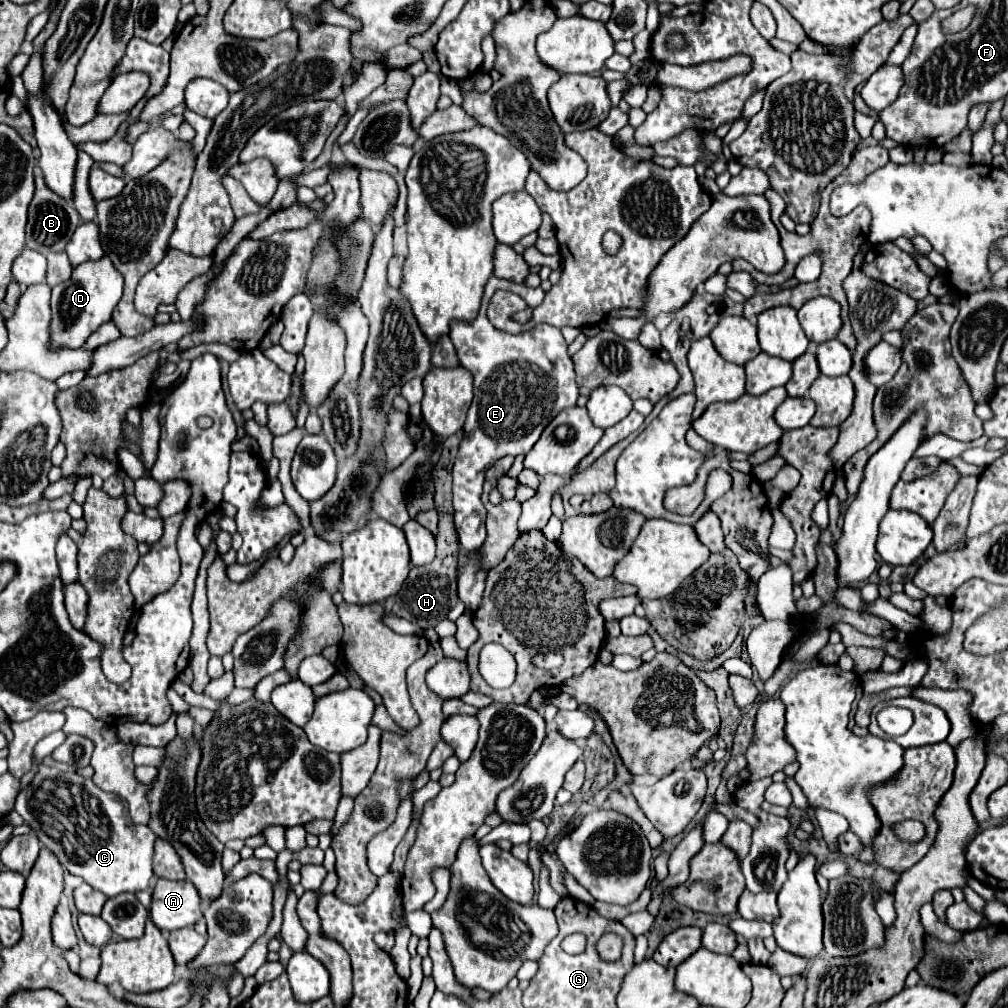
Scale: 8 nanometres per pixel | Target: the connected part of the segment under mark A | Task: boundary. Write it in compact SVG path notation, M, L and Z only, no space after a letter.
M159 879L153 889L151 919L161 931L191 927L203 917L201 899L195 885L187 879Z

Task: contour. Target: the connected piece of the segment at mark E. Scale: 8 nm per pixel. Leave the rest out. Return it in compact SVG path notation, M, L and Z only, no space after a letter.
M489 277L481 313L477 321L453 323L449 333L461 365L475 379L475 399L465 421L465 437L453 465L453 509L455 527L465 551L479 549L485 543L485 507L481 503L481 487L489 465L505 455L527 455L539 441L543 429L557 417L561 409L577 405L579 387L573 371L567 343L561 331L541 323L517 335L495 329L487 319L487 307L497 289L525 287L505 279Z

